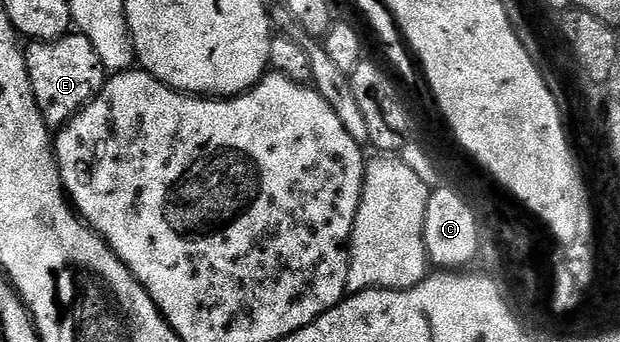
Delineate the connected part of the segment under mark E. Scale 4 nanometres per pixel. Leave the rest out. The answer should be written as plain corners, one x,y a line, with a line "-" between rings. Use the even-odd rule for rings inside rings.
67,32
61,38
51,42
31,41
25,47
24,53
32,92
36,96
36,104
44,116
44,124
54,132
67,126
102,91
102,86
108,77
108,71
104,68
100,56
96,56
96,48
92,48
92,40
88,40
88,36
77,32

